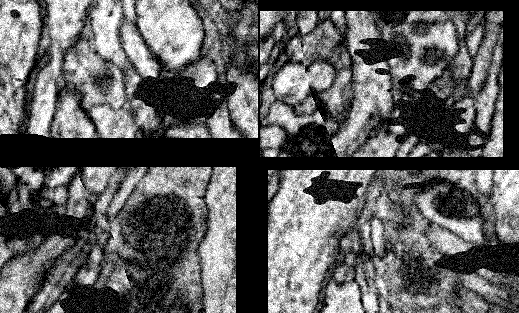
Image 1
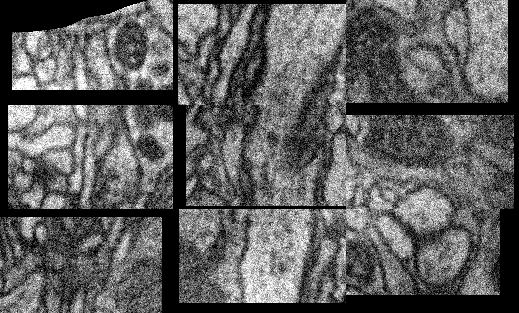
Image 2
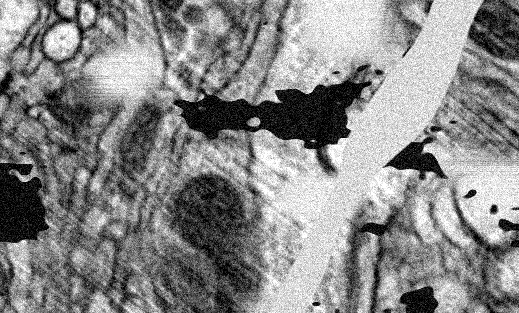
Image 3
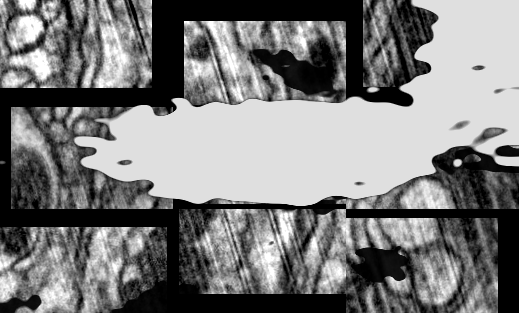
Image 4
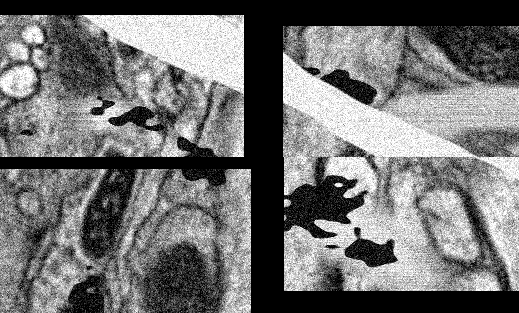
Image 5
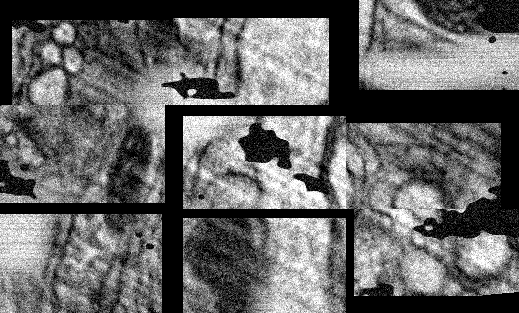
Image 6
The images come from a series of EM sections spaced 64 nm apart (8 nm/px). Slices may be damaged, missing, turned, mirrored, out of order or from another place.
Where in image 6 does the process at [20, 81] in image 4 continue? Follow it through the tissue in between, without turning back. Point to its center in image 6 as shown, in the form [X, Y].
[1, 128]

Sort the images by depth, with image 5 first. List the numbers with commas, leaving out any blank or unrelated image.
5, 6, 3, 1, 2, 4

